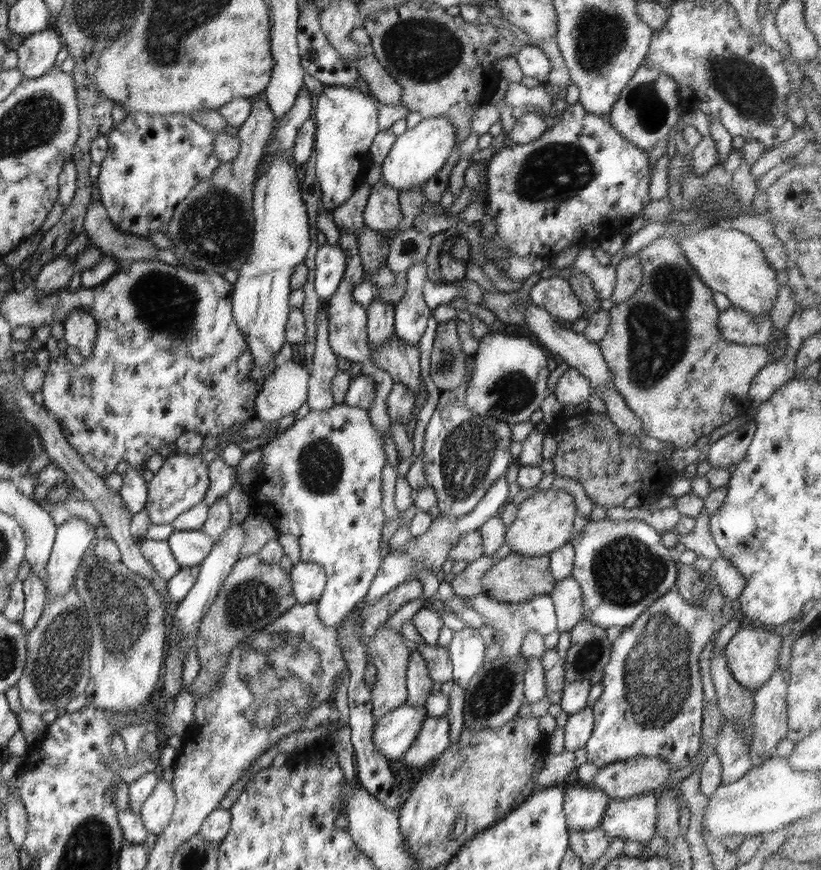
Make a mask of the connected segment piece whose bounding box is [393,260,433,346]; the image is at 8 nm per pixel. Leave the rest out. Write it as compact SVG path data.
M426 261L413 264L405 271L405 291L402 300L395 304L394 322L395 334L410 344L417 345L424 330L426 322L432 315L432 309L426 305L422 292L427 279Z

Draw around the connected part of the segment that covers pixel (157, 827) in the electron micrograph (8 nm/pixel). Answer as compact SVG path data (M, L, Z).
M169 777L159 779L139 812L143 825L149 833L159 835L168 826L175 809L175 802L175 792L172 790Z

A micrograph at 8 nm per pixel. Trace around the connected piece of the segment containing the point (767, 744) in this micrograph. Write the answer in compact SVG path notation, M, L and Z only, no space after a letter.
M774 669L772 678L753 694L752 755L761 762L775 756L776 747L787 736L787 684L789 669Z

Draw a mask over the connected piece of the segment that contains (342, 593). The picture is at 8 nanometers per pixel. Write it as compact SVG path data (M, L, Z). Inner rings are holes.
M344 403L341 405L334 405L332 408L323 411L311 410L306 416L302 417L302 419L294 421L291 427L283 432L278 432L276 437L272 437L267 444L257 448L262 451L262 463L264 464L264 469L262 469L258 476L258 484L270 484L270 486L258 486L258 489L253 490L253 508L260 516L263 516L270 522L270 524L272 524L272 526L274 526L274 528L276 528L278 536L281 536L282 534L291 534L298 538L301 550L300 560L315 562L325 570L327 584L320 599L316 602L316 606L320 620L329 627L340 625L345 618L364 601L383 561L384 556L381 551L381 536L385 526L385 515L383 514L381 505L382 470L384 470L384 466L390 461L385 456L383 444L381 434L370 422L369 411L363 408L351 407Z

